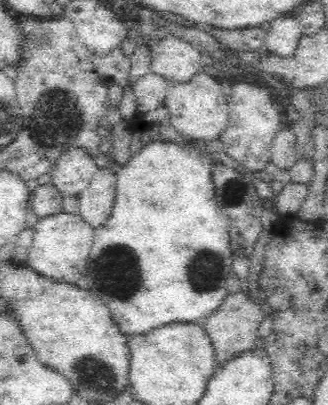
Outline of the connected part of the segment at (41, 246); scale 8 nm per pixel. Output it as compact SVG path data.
M60 212L53 216L38 220L32 227L33 242L28 248L26 267L38 278L48 279L58 283L78 284L76 281L82 279L84 265L88 261L88 251L92 245L92 227L80 217L80 214L72 212Z

